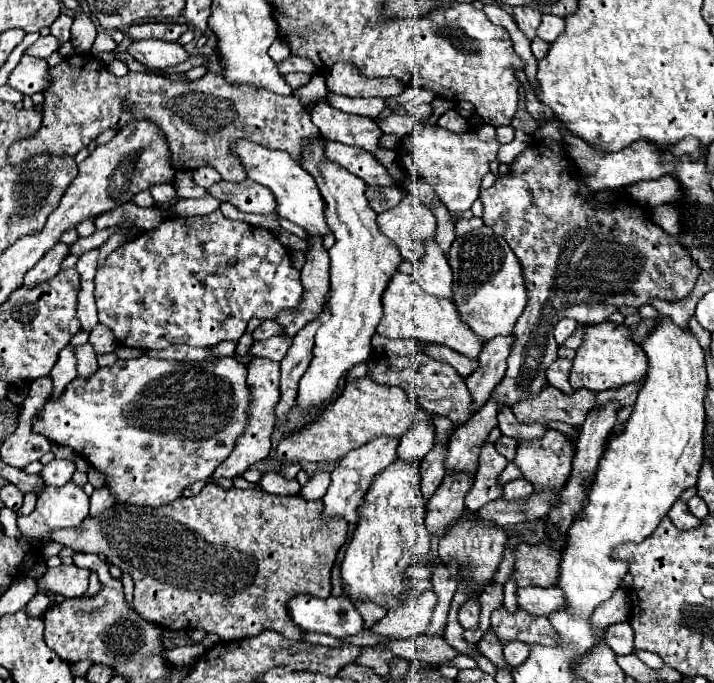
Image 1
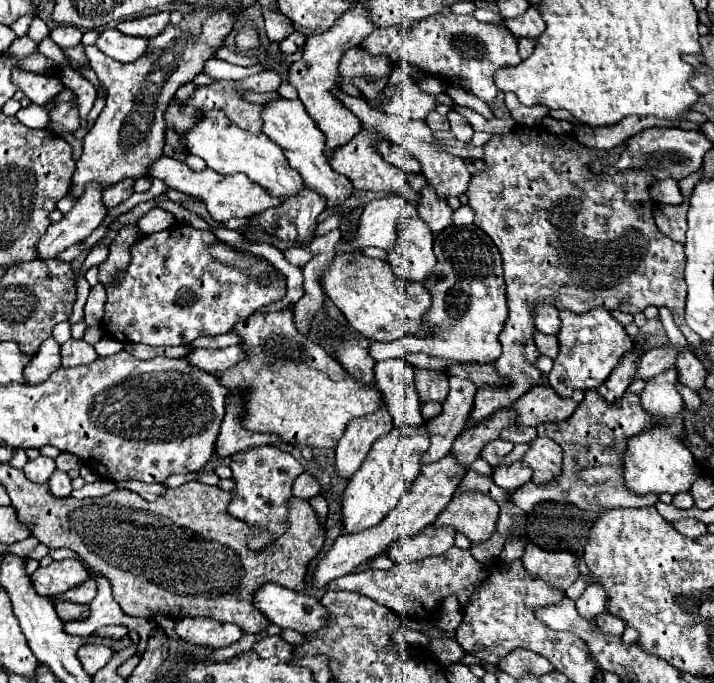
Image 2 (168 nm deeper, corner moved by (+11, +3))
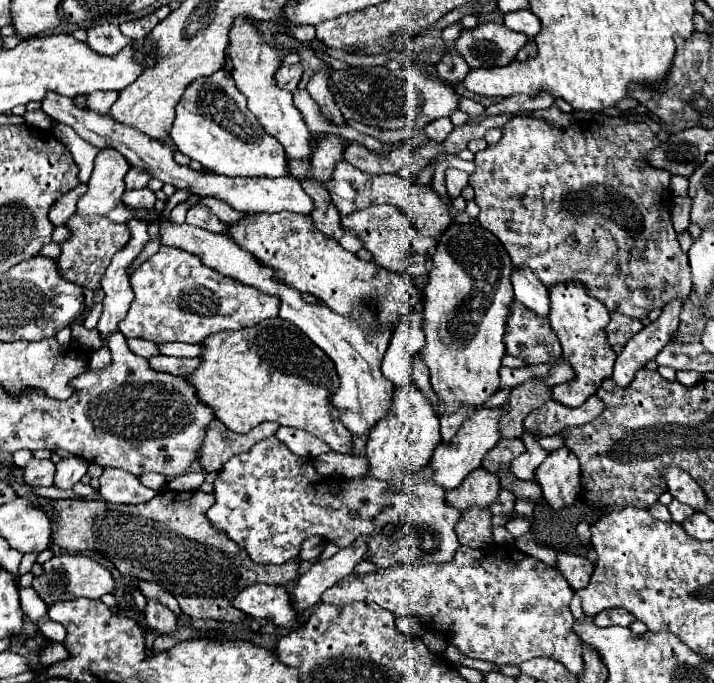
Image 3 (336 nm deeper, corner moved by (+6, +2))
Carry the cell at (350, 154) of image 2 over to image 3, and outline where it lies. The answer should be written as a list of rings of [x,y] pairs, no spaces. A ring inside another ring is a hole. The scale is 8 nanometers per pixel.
[[[346,160],[338,162],[338,166],[334,168],[328,192],[330,192],[332,202],[336,204],[340,214],[364,210],[364,208],[374,206],[374,204],[390,204],[390,206],[400,208],[410,218],[410,222],[414,222],[414,226],[418,226],[418,230],[422,230],[422,234],[430,234],[432,238],[440,236],[446,230],[446,226],[450,226],[450,222],[452,222],[452,214],[448,210],[448,204],[432,190],[432,186],[412,184],[398,174],[370,176],[370,174],[354,168]]]

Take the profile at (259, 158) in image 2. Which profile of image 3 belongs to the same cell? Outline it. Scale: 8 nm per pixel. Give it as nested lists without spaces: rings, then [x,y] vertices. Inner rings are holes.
[[[222,68],[210,78],[194,80],[176,106],[176,118],[170,128],[170,138],[182,154],[202,164],[202,168],[226,176],[268,176],[278,178],[288,174],[286,152],[276,138],[270,138],[258,126],[254,114],[246,106],[246,96],[234,86],[232,76]]]

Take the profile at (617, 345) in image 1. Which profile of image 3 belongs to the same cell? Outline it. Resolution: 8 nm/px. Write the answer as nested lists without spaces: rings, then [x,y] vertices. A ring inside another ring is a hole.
[[[562,282],[558,286],[552,286],[548,288],[548,298],[550,298],[548,322],[558,334],[562,356],[572,364],[576,374],[570,382],[554,386],[552,398],[568,408],[576,408],[582,406],[598,390],[604,378],[612,376],[616,354],[606,342],[606,332],[604,332],[604,328],[610,322],[610,312],[602,302],[598,302],[594,296],[588,294],[582,282]]]

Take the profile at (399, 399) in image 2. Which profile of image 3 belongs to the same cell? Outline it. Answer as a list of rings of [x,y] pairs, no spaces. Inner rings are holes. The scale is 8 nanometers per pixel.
[[[414,308],[410,314],[404,314],[400,318],[396,330],[392,332],[390,346],[382,362],[382,374],[396,386],[402,386],[412,380],[412,356],[418,354],[422,346],[422,310]]]

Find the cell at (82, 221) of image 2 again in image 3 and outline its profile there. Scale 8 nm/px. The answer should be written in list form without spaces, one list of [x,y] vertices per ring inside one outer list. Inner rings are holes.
[[[100,150],[94,160],[94,172],[88,182],[88,192],[78,200],[78,214],[104,216],[124,192],[124,176],[130,164],[116,150]]]

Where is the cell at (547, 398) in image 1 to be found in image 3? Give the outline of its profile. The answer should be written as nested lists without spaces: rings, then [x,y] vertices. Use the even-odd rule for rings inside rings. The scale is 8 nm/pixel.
[[[590,396],[578,408],[568,408],[568,406],[558,404],[556,400],[550,400],[542,408],[538,408],[530,416],[526,416],[524,428],[526,428],[526,432],[534,434],[536,438],[552,436],[570,426],[582,426],[586,422],[592,422],[594,418],[598,418],[598,414],[602,414],[602,410],[604,410],[604,406],[598,396]]]

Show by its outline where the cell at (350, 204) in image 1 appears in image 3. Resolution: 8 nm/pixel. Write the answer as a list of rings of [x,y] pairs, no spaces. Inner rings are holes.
[[[248,18],[234,20],[234,26],[230,28],[230,38],[228,38],[228,56],[234,64],[232,78],[236,82],[236,88],[248,98],[250,112],[254,112],[262,128],[284,146],[286,154],[290,158],[306,158],[310,156],[312,134],[308,132],[300,112],[292,104],[292,92],[278,88],[274,82],[274,74],[286,54],[290,54],[290,50],[272,48],[262,40],[258,22],[250,22]]]

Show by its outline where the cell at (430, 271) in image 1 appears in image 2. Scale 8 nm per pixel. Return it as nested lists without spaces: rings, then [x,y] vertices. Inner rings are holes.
[[[419,217],[405,219],[399,225],[399,239],[389,253],[389,263],[401,279],[413,283],[425,283],[429,273],[433,273],[433,265],[437,263],[433,255],[433,235]]]

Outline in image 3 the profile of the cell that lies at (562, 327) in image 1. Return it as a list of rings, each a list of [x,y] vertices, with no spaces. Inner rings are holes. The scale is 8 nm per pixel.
[[[514,266],[510,280],[514,286],[516,300],[520,300],[524,306],[534,310],[536,314],[548,316],[550,312],[548,290],[546,286],[542,286],[542,282],[538,282],[538,278],[534,278],[534,274],[530,274],[530,270],[526,270],[526,266]]]

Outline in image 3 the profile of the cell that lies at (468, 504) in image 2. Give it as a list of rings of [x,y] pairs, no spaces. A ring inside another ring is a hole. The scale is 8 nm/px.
[[[478,468],[474,470],[474,474],[468,474],[462,480],[462,486],[446,494],[446,502],[460,512],[468,510],[470,506],[488,508],[498,498],[498,492],[500,492],[498,476],[490,474],[484,468]]]

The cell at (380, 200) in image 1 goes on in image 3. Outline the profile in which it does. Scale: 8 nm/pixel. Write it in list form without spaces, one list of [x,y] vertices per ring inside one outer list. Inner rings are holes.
[[[344,232],[339,242],[344,249],[352,253],[356,253],[363,248],[361,240],[355,234],[352,234],[352,232]]]

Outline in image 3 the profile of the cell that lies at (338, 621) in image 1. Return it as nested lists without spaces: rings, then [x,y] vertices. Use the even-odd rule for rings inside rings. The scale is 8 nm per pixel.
[[[252,584],[246,586],[232,604],[252,618],[266,618],[276,626],[298,628],[296,612],[290,604],[290,596],[282,586],[270,584]]]

